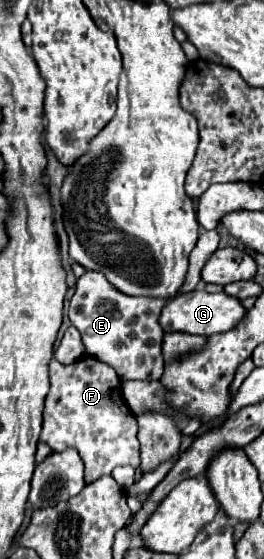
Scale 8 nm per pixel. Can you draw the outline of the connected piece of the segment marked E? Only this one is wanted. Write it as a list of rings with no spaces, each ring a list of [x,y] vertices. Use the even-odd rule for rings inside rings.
[[[87,269],[71,297],[69,319],[81,333],[87,355],[111,365],[121,379],[159,379],[165,369],[161,355],[163,329],[159,315],[165,301],[155,297],[131,297],[111,287],[107,277],[97,269]]]

